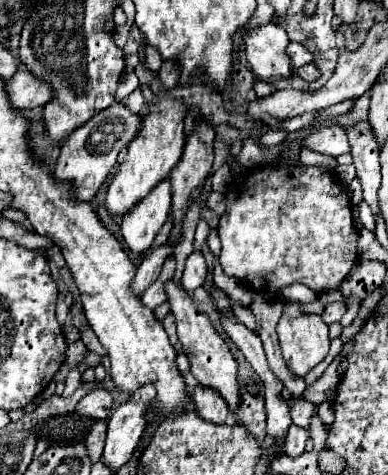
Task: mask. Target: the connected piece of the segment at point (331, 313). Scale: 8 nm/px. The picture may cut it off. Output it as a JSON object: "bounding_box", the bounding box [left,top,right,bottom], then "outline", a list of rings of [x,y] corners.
{"bounding_box":[323,301,347,325],"outline":[[[335,301],[335,303],[329,303],[327,307],[325,307],[325,311],[323,311],[323,321],[327,323],[327,325],[331,325],[331,323],[335,323],[335,321],[339,321],[341,317],[343,317],[343,313],[347,311],[347,305],[345,305],[345,301]]]}

